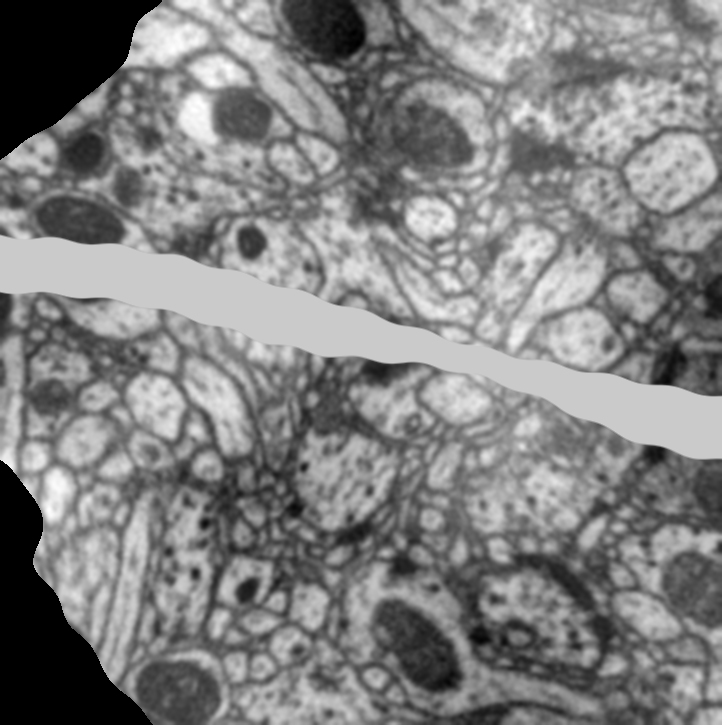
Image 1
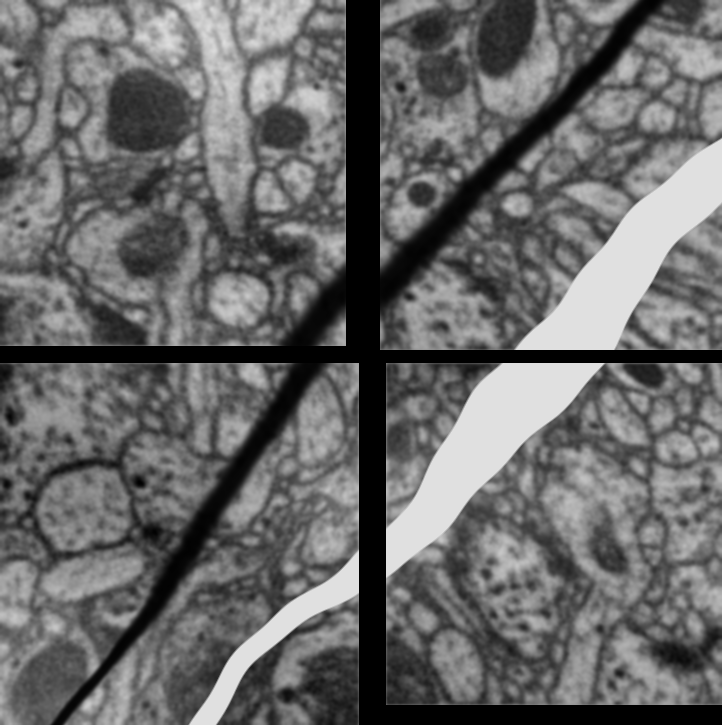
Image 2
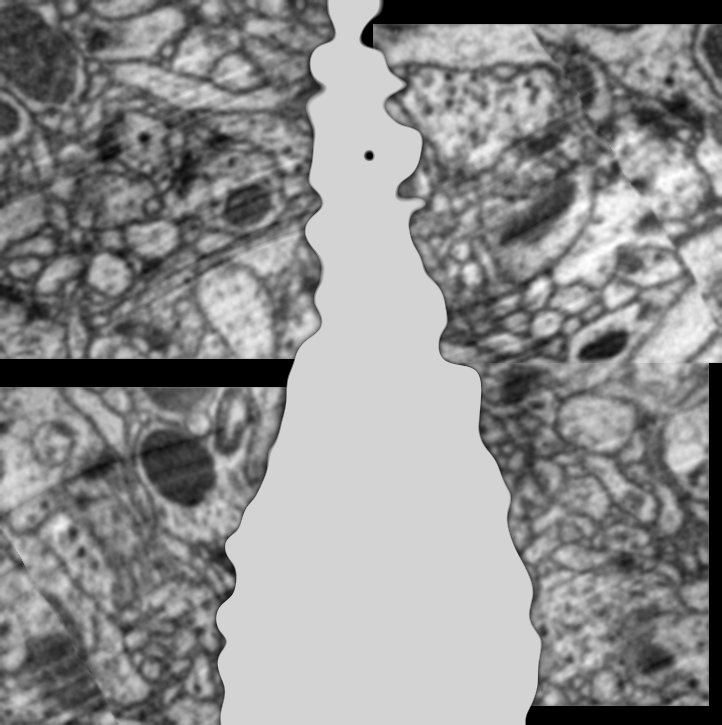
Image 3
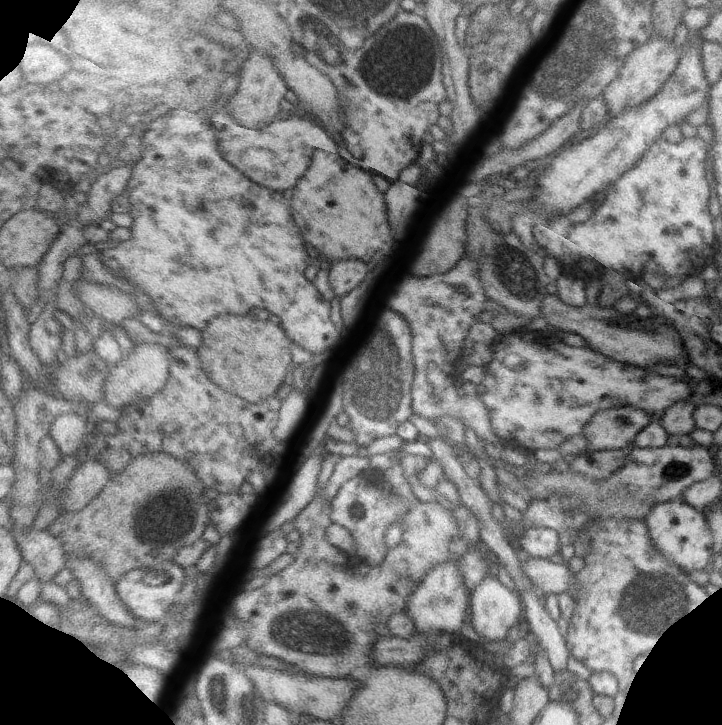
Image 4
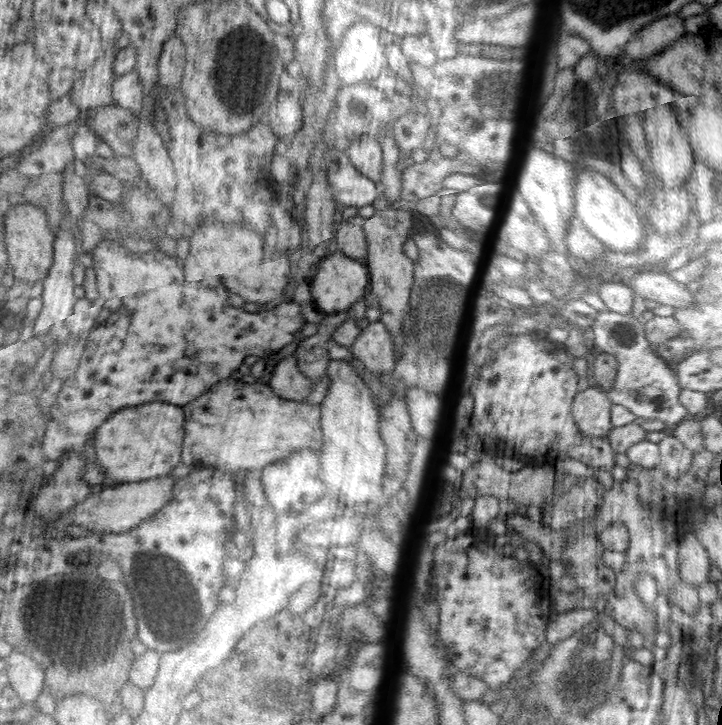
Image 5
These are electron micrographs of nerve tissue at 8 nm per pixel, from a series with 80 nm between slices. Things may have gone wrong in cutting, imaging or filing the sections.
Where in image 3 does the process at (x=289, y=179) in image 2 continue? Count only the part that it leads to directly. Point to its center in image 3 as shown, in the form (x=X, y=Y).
(x=233, y=73)

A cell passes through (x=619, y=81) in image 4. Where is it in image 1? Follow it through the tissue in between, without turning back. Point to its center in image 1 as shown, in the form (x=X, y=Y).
(x=643, y=613)

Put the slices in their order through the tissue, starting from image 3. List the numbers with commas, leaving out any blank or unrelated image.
3, 4, 5, 2, 1

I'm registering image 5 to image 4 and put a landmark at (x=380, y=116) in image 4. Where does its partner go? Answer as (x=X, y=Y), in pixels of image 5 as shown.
(x=181, y=534)

